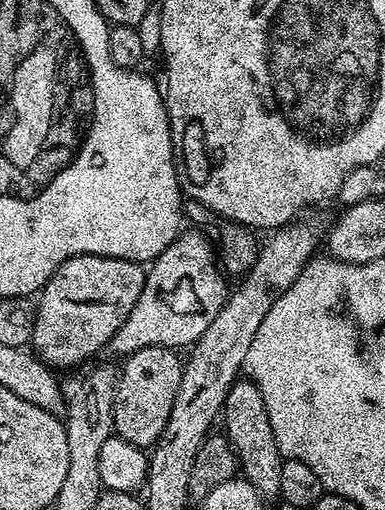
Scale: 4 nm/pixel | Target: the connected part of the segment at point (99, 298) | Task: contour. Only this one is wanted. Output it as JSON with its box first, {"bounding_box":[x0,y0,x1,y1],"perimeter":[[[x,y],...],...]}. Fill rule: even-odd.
{"bounding_box":[29,255,147,371],"perimeter":[[[77,255],[43,284],[38,294],[35,326],[29,345],[39,360],[56,371],[71,369],[87,361],[95,352],[106,350],[117,331],[129,319],[133,303],[143,290],[147,278],[144,266],[129,259],[101,255]]]}

